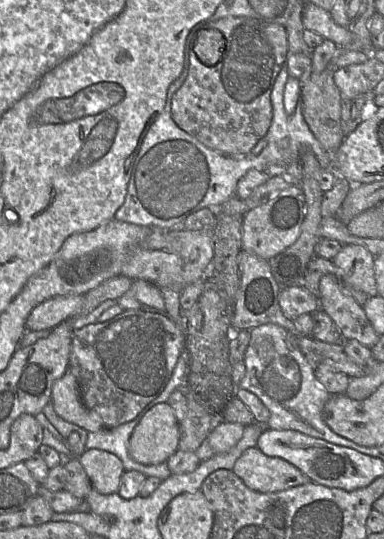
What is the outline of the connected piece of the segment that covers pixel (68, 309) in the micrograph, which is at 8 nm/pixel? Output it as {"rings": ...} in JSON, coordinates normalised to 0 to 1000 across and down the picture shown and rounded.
{"rings":[[[167,547],[96,566],[70,588],[68,612],[135,612],[156,599],[190,592],[211,583],[216,557],[216,547]]]}

